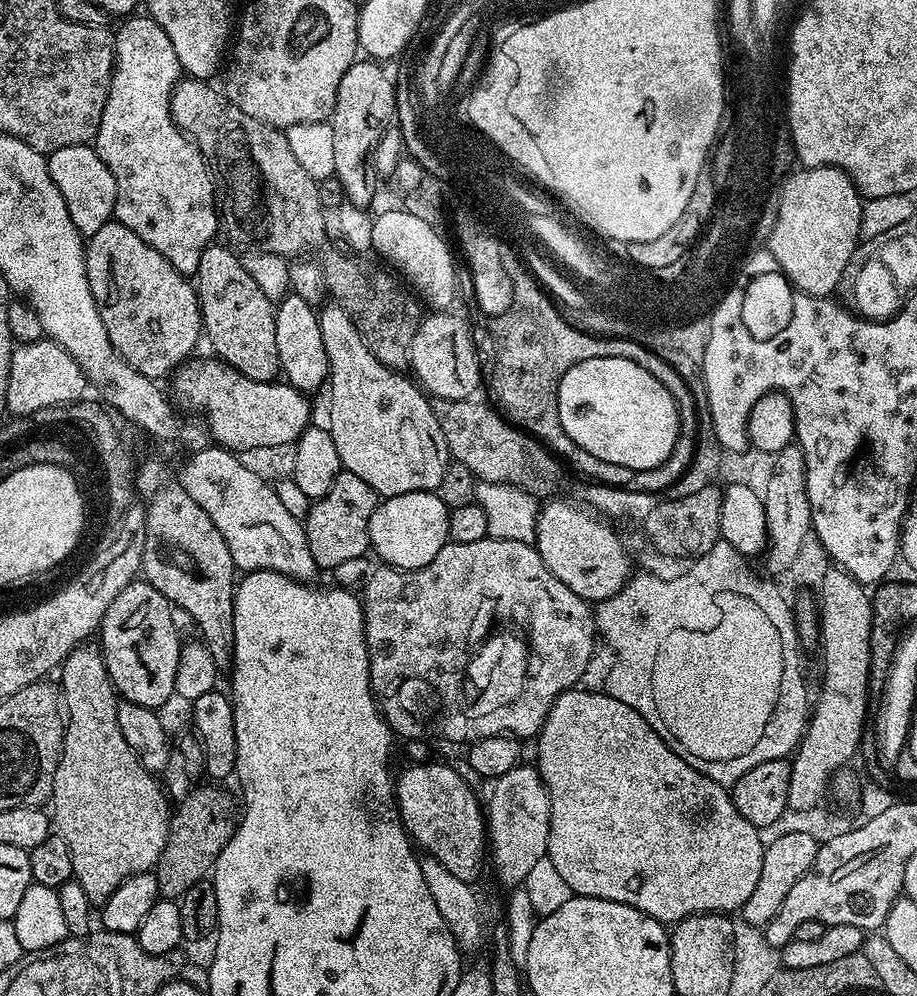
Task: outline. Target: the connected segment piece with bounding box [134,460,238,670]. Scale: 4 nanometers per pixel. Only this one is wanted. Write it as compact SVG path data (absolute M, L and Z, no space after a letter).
M148 460L134 476L135 491L142 497L148 514L148 533L142 565L143 579L154 586L177 609L192 615L200 627L203 643L212 655L217 669L233 666L234 614L232 601L238 569L230 558L226 538L210 522L210 514L186 494L183 483L172 481L168 468L160 460Z

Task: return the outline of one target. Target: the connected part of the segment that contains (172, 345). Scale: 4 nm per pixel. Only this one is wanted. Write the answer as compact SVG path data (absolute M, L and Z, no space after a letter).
M109 222L102 226L102 230L87 237L84 261L90 288L104 318L108 337L120 356L146 378L160 382L163 376L171 377L181 367L179 364L195 350L196 343L202 340L200 297L193 281L191 284L188 281L191 279L186 278L185 273L174 270L172 263L162 258L154 246L142 242L134 230L119 222Z

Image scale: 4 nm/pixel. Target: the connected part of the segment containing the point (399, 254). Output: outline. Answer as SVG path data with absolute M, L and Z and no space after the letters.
M405 210L384 212L373 219L372 226L375 255L381 261L389 260L384 262L391 265L425 301L428 299L433 309L451 309L452 299L456 296L456 264L452 261L452 252L447 242L436 233L437 229Z

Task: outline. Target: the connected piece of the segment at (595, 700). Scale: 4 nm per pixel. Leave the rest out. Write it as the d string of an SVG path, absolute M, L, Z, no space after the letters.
M584 686L567 688L550 706L534 743L536 743L534 764L539 768L540 777L544 780L552 811L546 858L554 862L558 874L562 874L566 886L570 886L573 894L625 904L653 916L665 926L675 926L688 916L703 916L706 912L733 914L732 912L739 913L743 909L746 898L754 894L758 874L762 874L762 858L766 845L761 842L758 829L750 822L746 822L742 814L738 814L729 789L725 785L702 775L681 756L674 754L674 750L670 750L667 742L646 722L646 718L642 718L642 714L626 706L626 702L618 702L618 698L609 696L607 691L587 692Z

